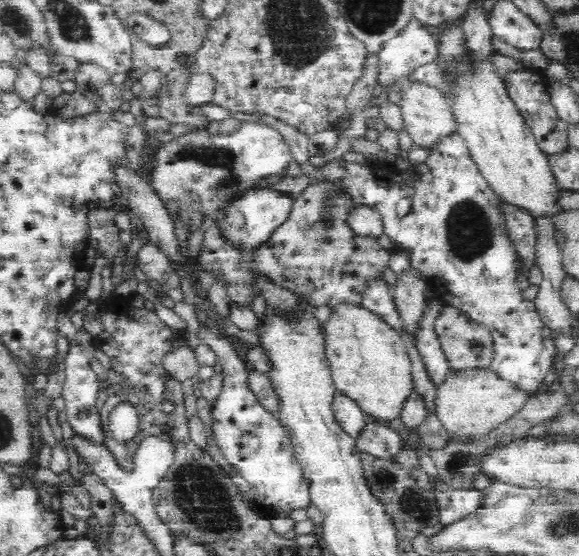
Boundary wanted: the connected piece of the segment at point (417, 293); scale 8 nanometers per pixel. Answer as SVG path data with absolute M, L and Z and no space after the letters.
M412 267L396 273L394 300L399 310L399 315L404 319L407 331L415 333L415 323L423 311L424 302L427 300L423 295L427 284L419 271Z

